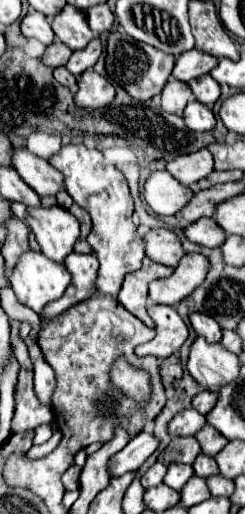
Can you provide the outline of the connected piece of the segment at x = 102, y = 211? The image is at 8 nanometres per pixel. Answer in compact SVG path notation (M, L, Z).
M68 143L66 147L62 147L60 153L50 159L50 163L64 175L64 187L74 199L74 203L86 209L92 217L92 231L88 235L88 243L100 263L98 279L94 281L94 285L98 293L114 297L120 291L124 275L136 271L142 265L144 257L142 239L136 235L136 227L132 223L134 201L130 197L126 179L114 165L104 159L100 151L76 143Z

